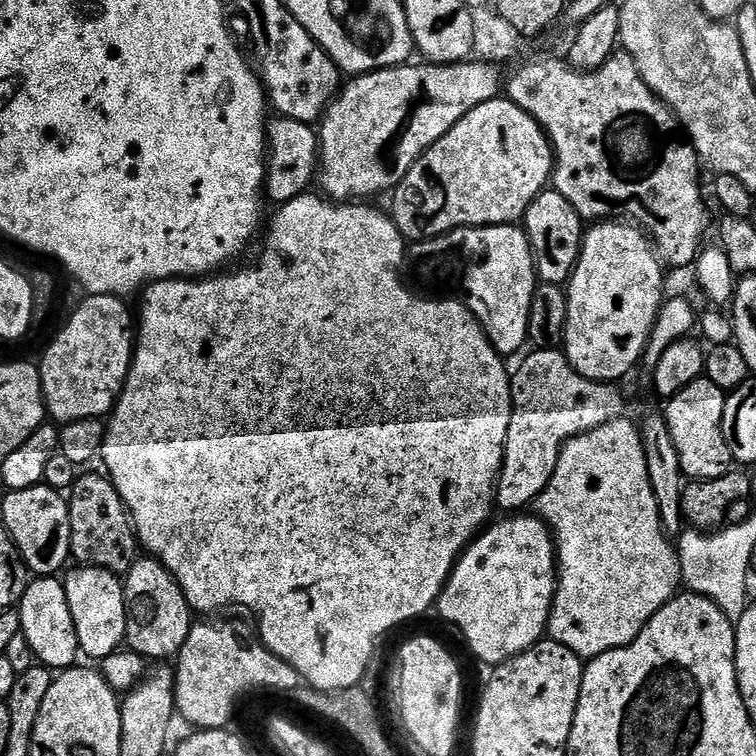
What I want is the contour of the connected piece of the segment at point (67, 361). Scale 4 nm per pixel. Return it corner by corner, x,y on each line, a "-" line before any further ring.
89,295
84,299
88,300
77,306
76,313
65,322
64,329
45,350
44,361
38,364
44,407
47,415
60,424
107,417
116,407
120,391
124,388
124,379
128,377
128,368
132,365
134,316
128,313
125,301
118,296

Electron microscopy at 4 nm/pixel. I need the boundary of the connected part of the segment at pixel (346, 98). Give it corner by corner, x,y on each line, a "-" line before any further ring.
461,62
458,64
400,65
382,71
361,73
341,87
329,104
318,126
320,158
317,161
316,184
321,193
336,202
364,200
384,190
391,191
416,160
442,138
474,106
497,99
502,92
502,76
492,62

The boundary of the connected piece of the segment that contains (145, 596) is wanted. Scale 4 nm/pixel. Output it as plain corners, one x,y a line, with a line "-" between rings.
149,556
139,557
124,576
124,597
126,598
126,644
131,651
148,662
168,662
179,657
182,646
194,623
192,607
185,600
181,587
159,560

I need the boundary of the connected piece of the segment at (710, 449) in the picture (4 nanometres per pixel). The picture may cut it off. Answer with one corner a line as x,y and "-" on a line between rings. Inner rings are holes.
701,378
690,386
686,386
677,396
673,396
667,401
666,419
670,438
674,438
674,450
678,450
678,462
689,481
722,478
722,474
726,474
733,467
732,452
728,449
728,443
724,437
725,399
726,393
721,388
714,386
714,382

